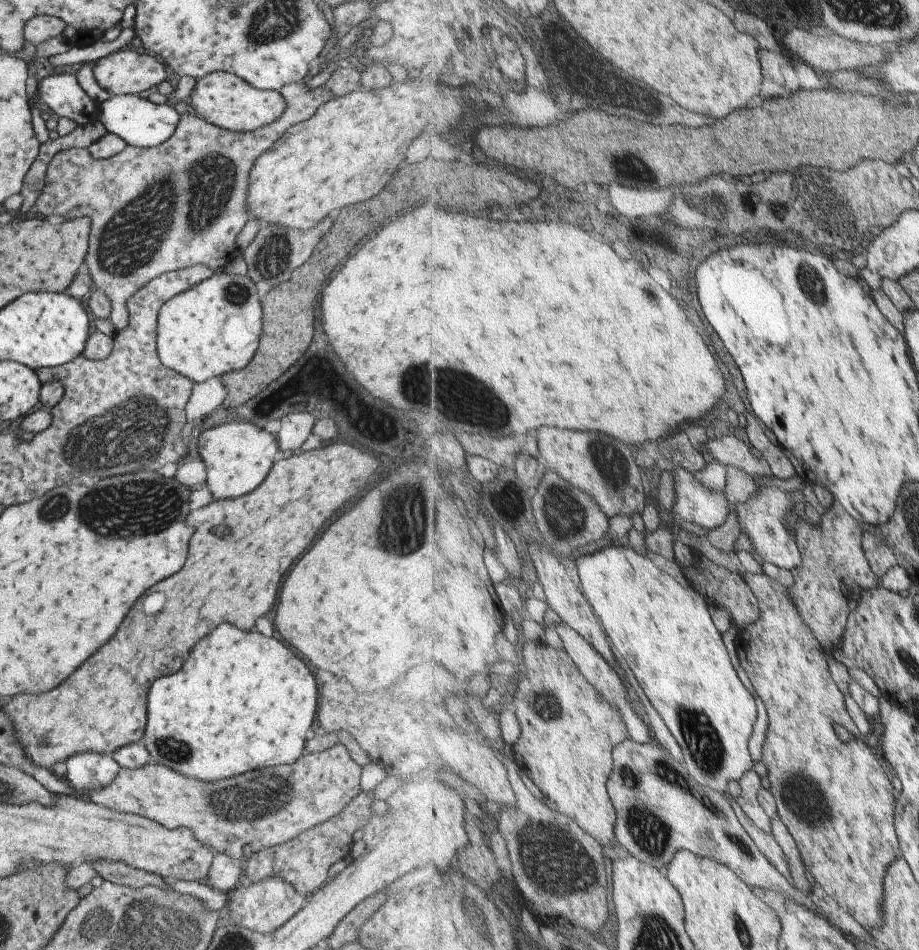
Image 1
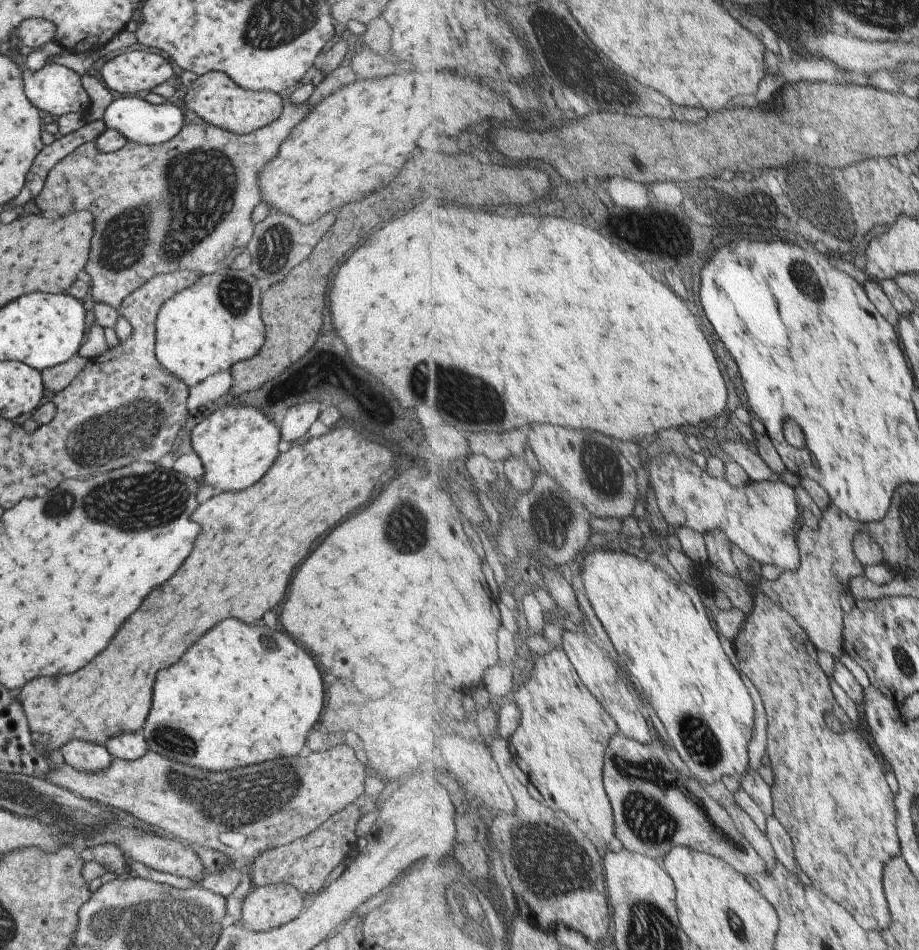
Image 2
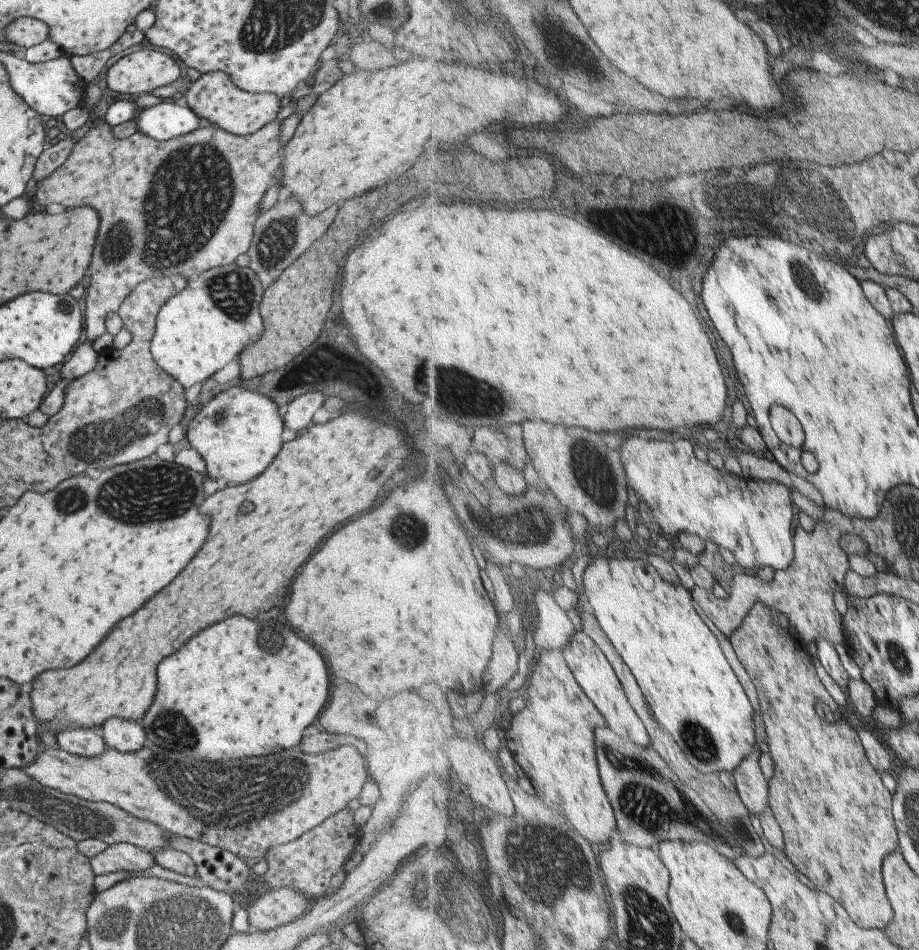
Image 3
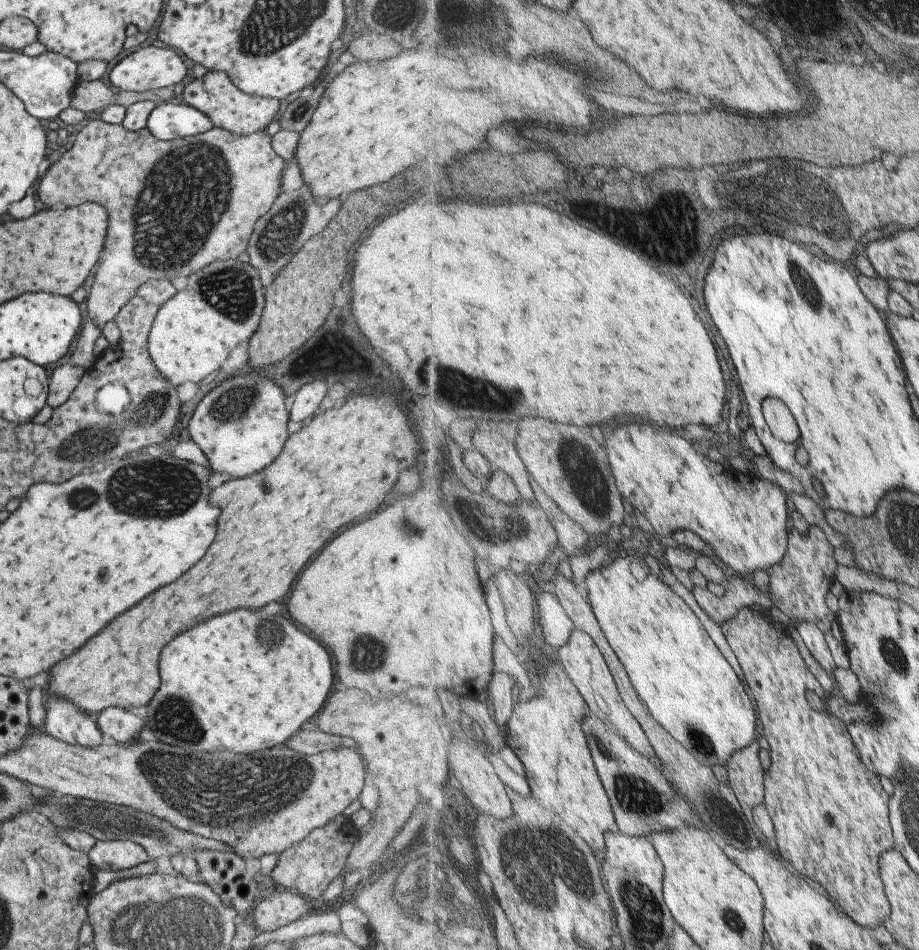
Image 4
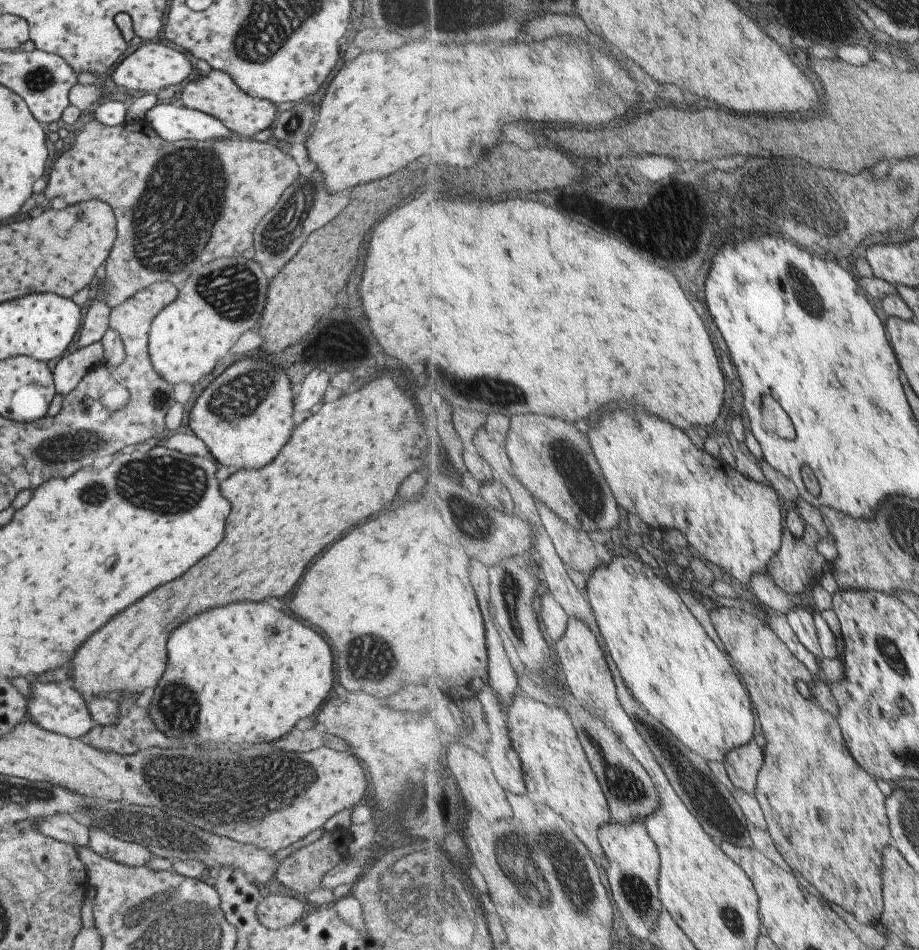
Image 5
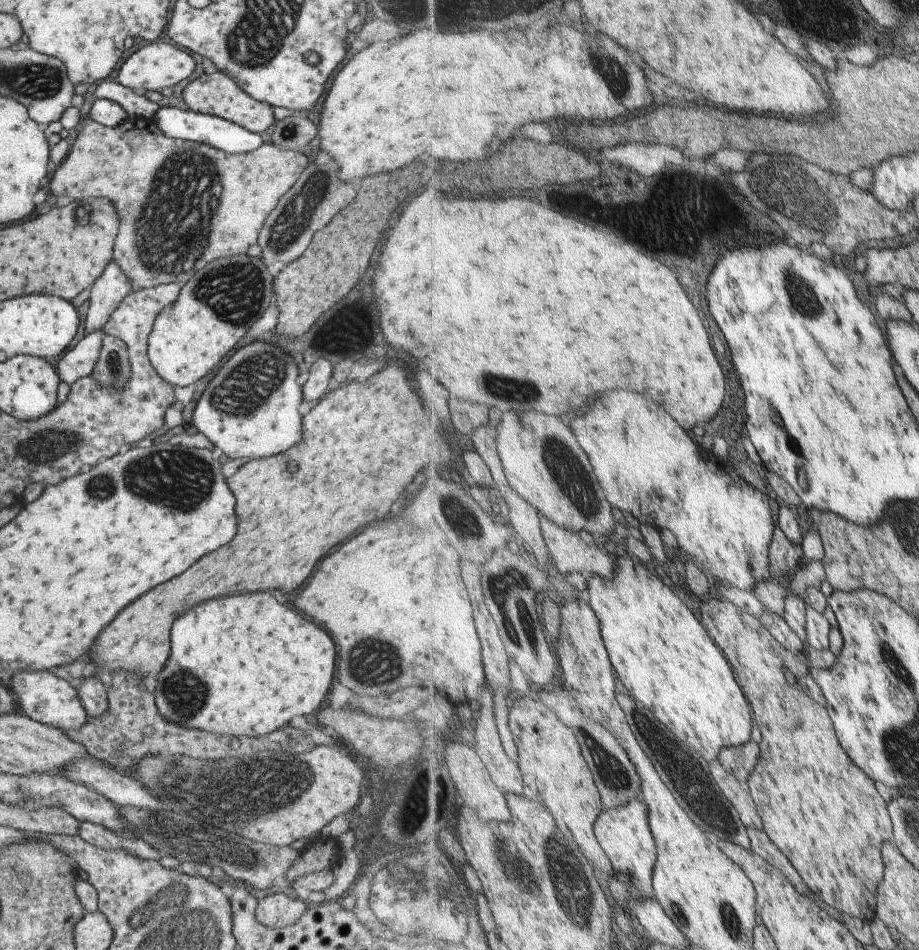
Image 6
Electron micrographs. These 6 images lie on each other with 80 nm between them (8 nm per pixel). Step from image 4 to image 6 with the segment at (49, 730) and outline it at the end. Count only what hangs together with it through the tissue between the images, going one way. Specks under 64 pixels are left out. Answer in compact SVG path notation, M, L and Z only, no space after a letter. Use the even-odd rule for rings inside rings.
M19 670L11 677L8 685L17 708L31 720L60 731L78 731L86 722L77 693L63 678L57 678L51 670Z

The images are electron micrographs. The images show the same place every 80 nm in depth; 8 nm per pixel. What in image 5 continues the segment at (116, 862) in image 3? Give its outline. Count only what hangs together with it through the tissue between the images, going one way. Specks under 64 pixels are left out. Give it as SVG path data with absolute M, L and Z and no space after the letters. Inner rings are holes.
M89 826L87 832L87 847L100 856L109 858L119 864L129 867L144 866L150 859L151 853L147 848L137 845L135 842L125 842L119 838L107 834L101 828Z

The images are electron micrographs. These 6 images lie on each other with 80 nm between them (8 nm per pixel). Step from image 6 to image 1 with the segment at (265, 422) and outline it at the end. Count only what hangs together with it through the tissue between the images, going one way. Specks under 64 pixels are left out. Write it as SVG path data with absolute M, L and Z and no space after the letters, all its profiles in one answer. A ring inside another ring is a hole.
M229 422L220 426L213 426L203 431L198 438L198 452L206 470L205 484L208 491L216 499L234 499L251 490L255 490L268 473L273 464L273 454L277 452L278 446L274 436L262 432L259 427L245 422Z

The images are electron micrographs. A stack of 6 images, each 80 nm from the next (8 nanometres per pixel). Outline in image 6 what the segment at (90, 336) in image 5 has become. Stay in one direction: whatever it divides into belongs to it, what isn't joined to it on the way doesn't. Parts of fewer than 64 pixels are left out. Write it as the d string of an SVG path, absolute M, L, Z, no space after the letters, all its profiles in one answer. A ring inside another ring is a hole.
M109 262L101 276L91 286L89 308L83 322L83 335L91 334L93 330L104 329L111 316L111 312L117 308L119 302L132 291L133 282L129 276L119 270L117 264Z

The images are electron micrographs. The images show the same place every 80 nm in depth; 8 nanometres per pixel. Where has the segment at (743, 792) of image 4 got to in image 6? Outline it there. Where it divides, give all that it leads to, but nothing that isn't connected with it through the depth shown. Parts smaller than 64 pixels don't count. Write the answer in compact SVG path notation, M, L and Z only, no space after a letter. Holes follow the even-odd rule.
M749 740L741 746L723 746L718 761L722 768L741 784L749 784L750 776L759 760L759 744Z

